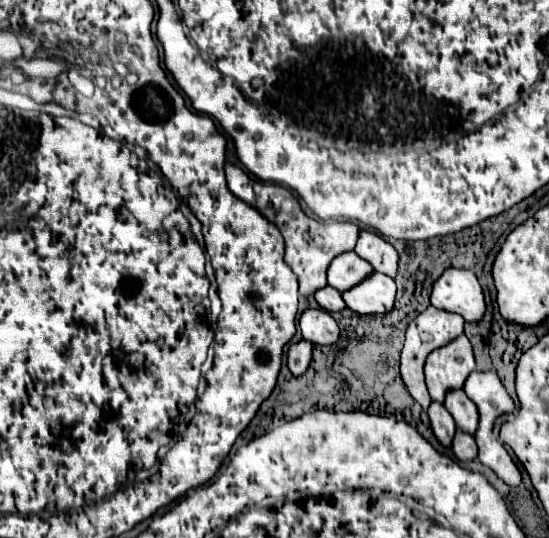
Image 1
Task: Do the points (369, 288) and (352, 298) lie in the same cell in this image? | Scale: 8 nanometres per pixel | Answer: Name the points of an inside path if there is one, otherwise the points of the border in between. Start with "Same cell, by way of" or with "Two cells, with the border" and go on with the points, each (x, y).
Same cell, by way of (360, 295)

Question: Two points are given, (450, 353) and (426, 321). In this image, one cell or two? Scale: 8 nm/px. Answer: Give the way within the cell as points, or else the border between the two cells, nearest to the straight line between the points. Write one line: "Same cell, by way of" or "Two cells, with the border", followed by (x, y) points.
Two cells, with the border (432, 400), (426, 385), (426, 378), (424, 377), (424, 365), (427, 356), (435, 348), (444, 346), (447, 342), (464, 333)

